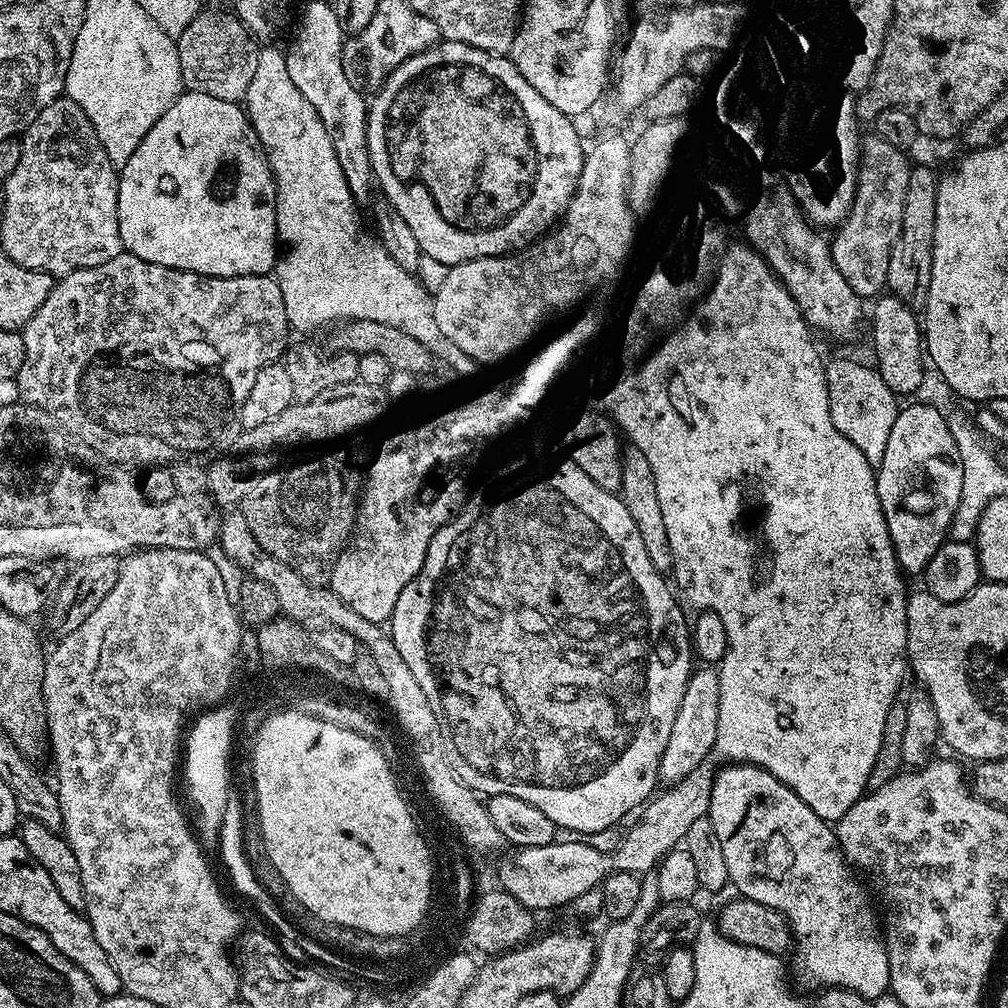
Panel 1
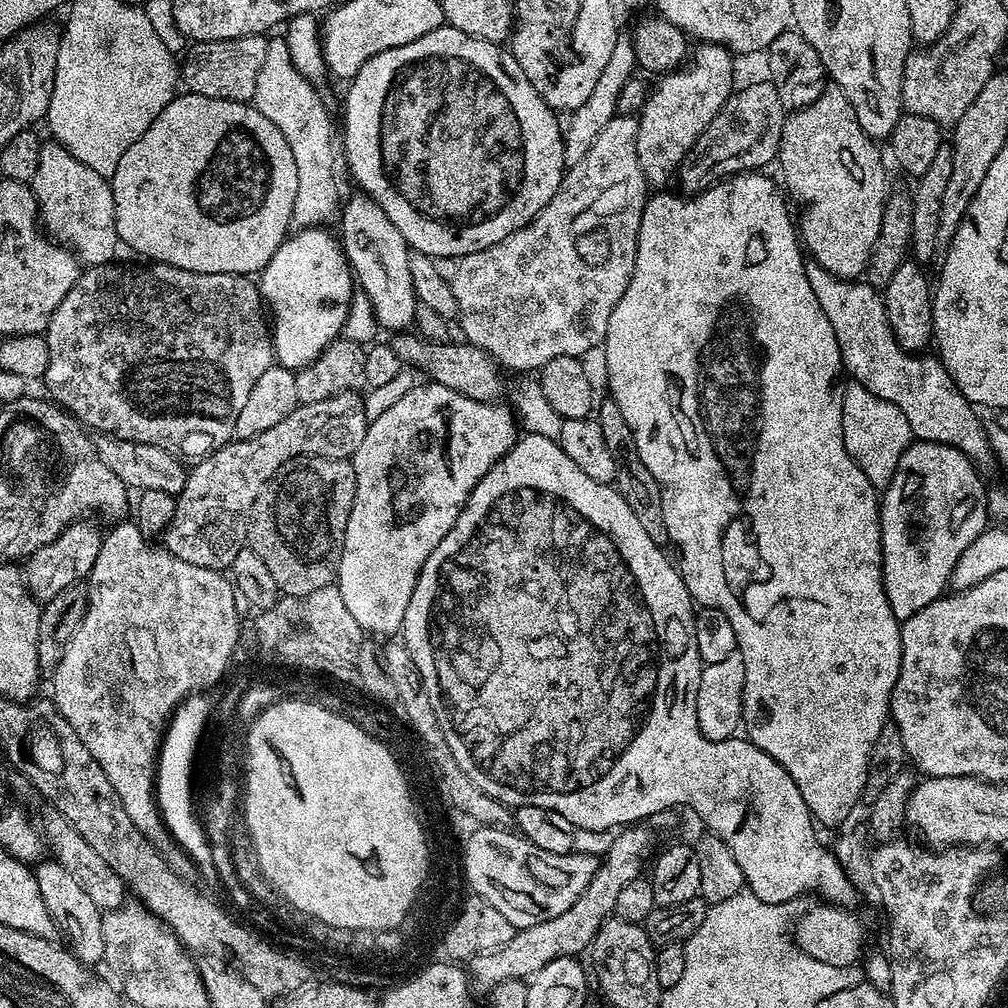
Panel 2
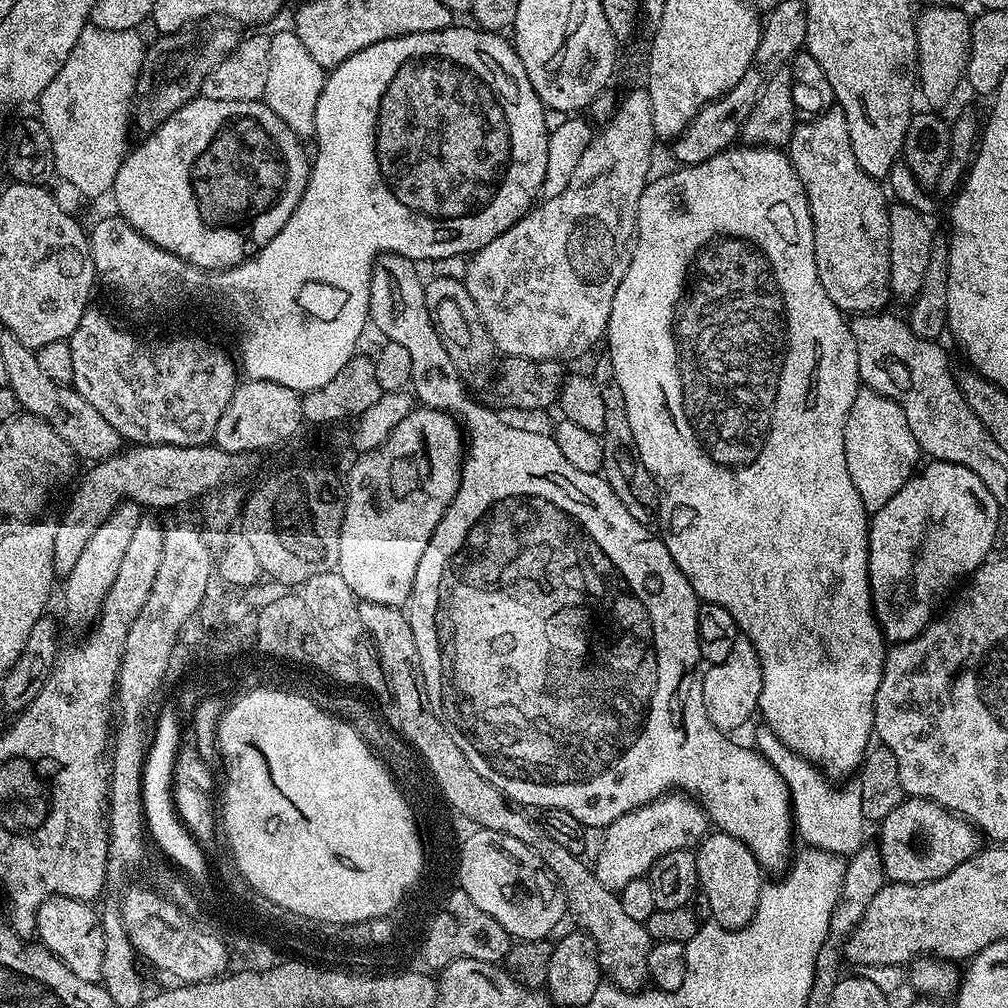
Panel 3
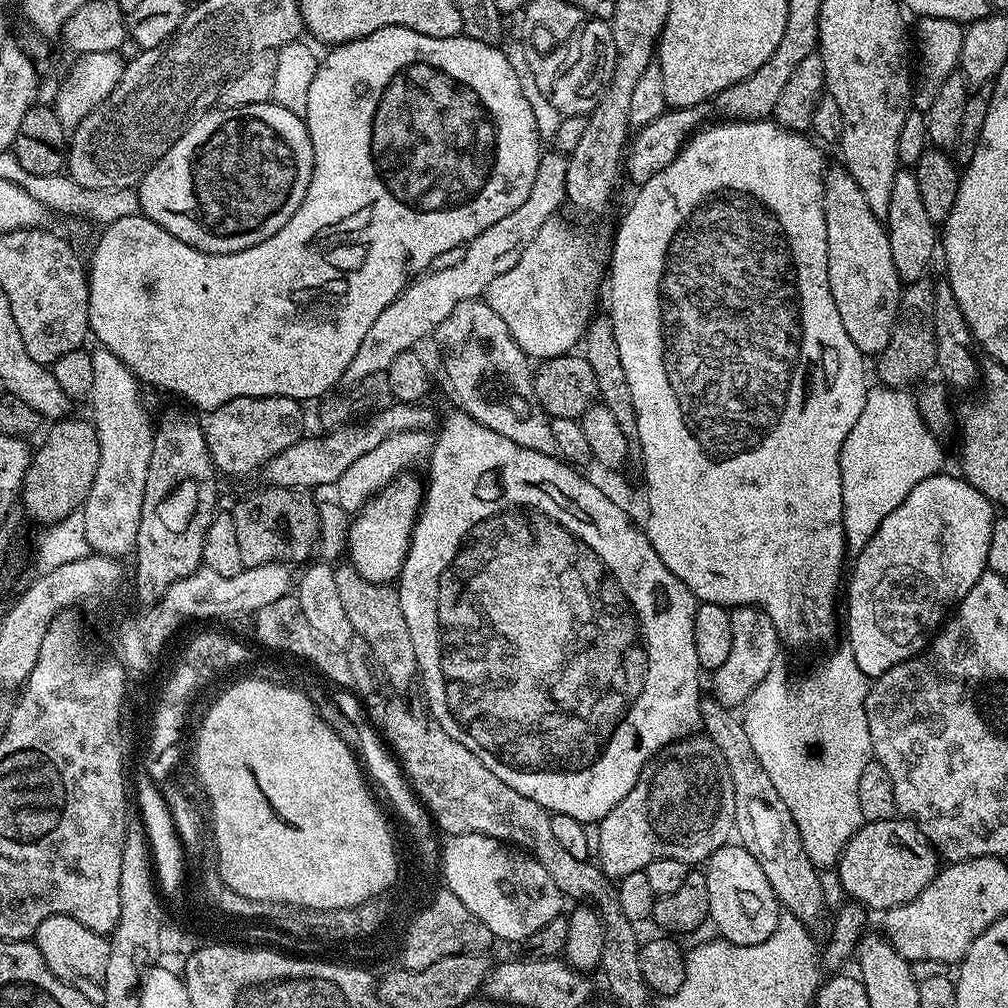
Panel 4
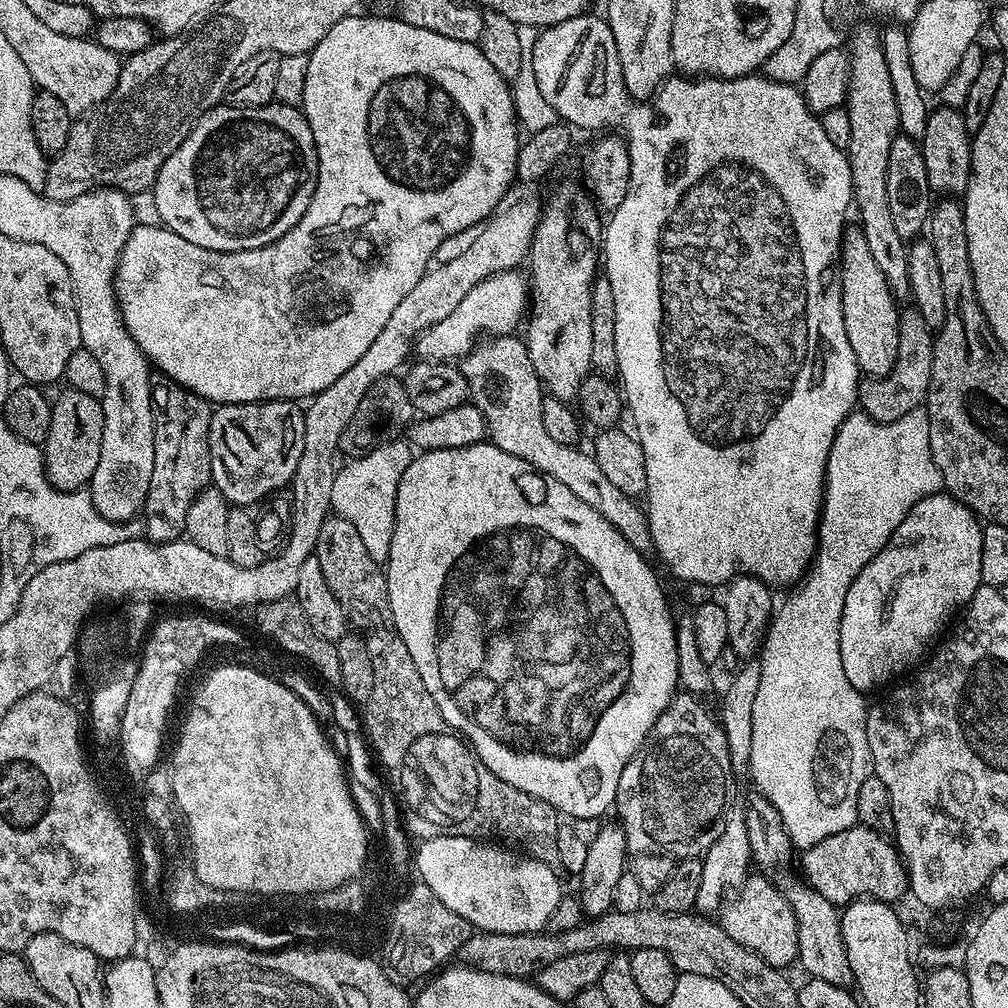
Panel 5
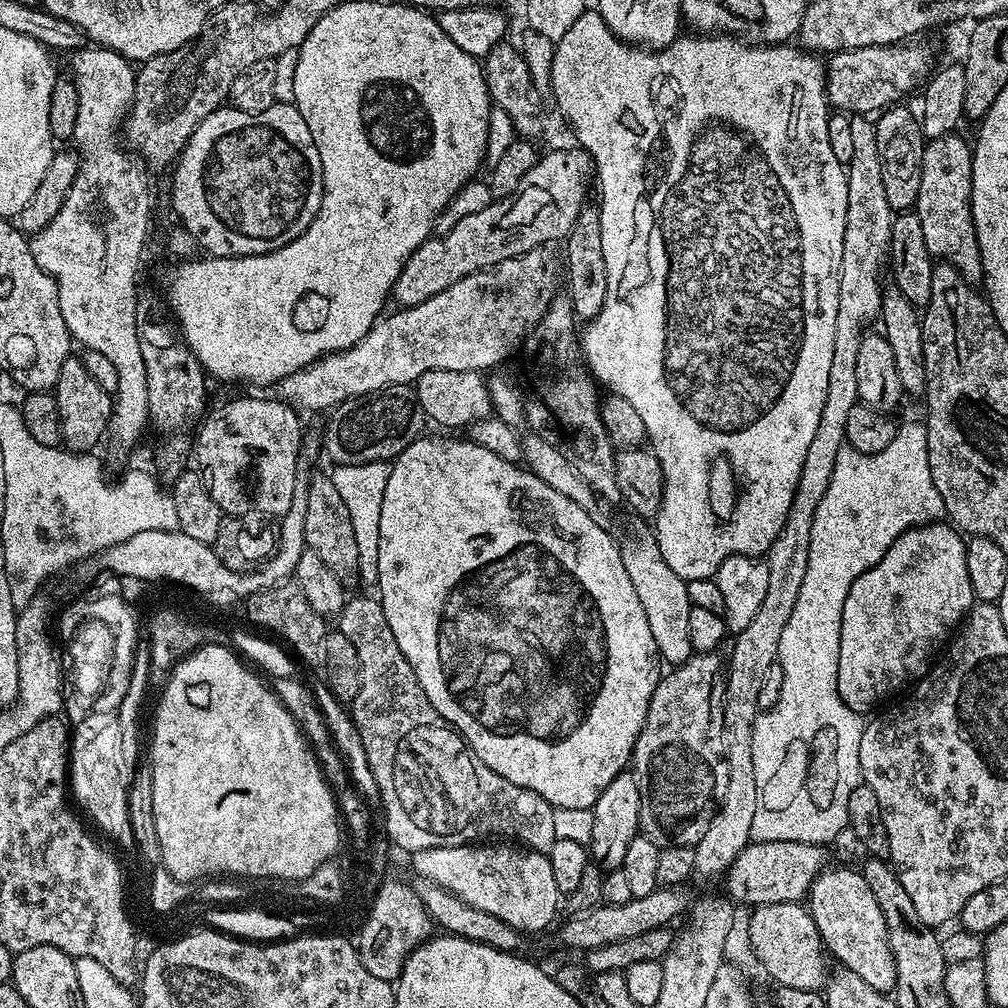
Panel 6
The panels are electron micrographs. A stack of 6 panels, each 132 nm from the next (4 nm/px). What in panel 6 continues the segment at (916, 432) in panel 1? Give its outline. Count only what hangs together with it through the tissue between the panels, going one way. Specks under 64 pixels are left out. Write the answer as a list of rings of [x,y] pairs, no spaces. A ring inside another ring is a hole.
[[[933,522],[906,529],[892,543],[890,550],[882,554],[878,563],[856,579],[854,586],[850,586],[850,594],[846,594],[840,619],[842,634],[836,675],[842,702],[846,702],[850,710],[868,714],[879,700],[886,699],[891,692],[904,687],[907,689],[921,679],[933,663],[932,655],[936,647],[949,639],[953,629],[971,612],[973,603],[970,574],[966,570],[965,537],[948,522]]]

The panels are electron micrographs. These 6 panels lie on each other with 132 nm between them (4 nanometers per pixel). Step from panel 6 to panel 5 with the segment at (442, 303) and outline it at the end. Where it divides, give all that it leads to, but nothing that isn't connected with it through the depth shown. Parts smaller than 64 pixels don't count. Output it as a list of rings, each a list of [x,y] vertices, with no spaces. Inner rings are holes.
[[[520,270],[499,272],[478,282],[478,286],[474,286],[474,290],[470,290],[470,294],[466,294],[466,298],[462,298],[446,318],[434,322],[434,326],[416,337],[415,355],[422,360],[452,362],[471,352],[481,338],[515,333],[519,324],[521,327],[530,304],[530,284],[522,273]]]

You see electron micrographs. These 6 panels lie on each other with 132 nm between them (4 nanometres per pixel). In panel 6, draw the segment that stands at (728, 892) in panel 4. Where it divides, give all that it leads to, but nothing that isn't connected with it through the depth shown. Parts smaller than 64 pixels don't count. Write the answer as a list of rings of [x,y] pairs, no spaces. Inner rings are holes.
[[[793,902],[790,904],[757,904],[751,909],[752,917],[748,920],[748,944],[752,947],[752,952],[756,955],[758,963],[764,967],[764,972],[773,980],[773,985],[782,988],[793,988],[794,990],[810,990],[811,992],[820,992],[826,984],[826,968],[824,972],[824,956],[826,960],[826,949],[818,934],[818,926],[814,926],[814,918],[809,914],[807,907],[803,903]]]

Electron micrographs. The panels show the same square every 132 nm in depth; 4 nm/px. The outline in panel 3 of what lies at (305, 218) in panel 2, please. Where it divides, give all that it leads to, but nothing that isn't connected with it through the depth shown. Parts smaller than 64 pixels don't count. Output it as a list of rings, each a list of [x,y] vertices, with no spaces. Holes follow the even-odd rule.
[[[295,30],[271,33],[270,42],[270,75],[266,77],[266,90],[262,100],[267,104],[294,134],[301,138],[311,137],[316,130],[316,111],[318,98],[324,89],[326,69],[318,66],[314,58],[306,50],[302,38],[298,38]]]

